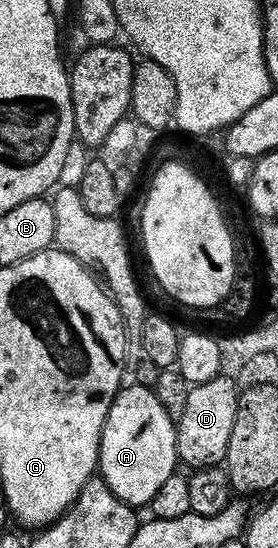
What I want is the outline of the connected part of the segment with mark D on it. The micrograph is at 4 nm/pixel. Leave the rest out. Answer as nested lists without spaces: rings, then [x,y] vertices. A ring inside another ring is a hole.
[[[219,373],[212,380],[191,386],[184,413],[180,413],[174,429],[179,464],[187,463],[190,469],[197,469],[216,467],[225,460],[228,437],[232,437],[232,421],[236,421],[238,393],[235,380],[226,373]]]

